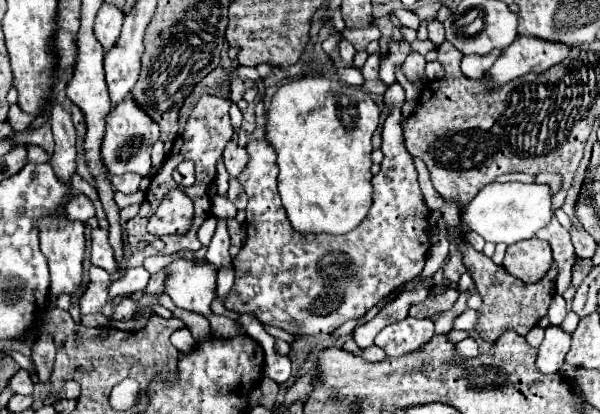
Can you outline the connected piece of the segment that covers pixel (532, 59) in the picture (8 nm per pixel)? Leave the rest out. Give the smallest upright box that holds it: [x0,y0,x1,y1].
[486,35,572,85]

